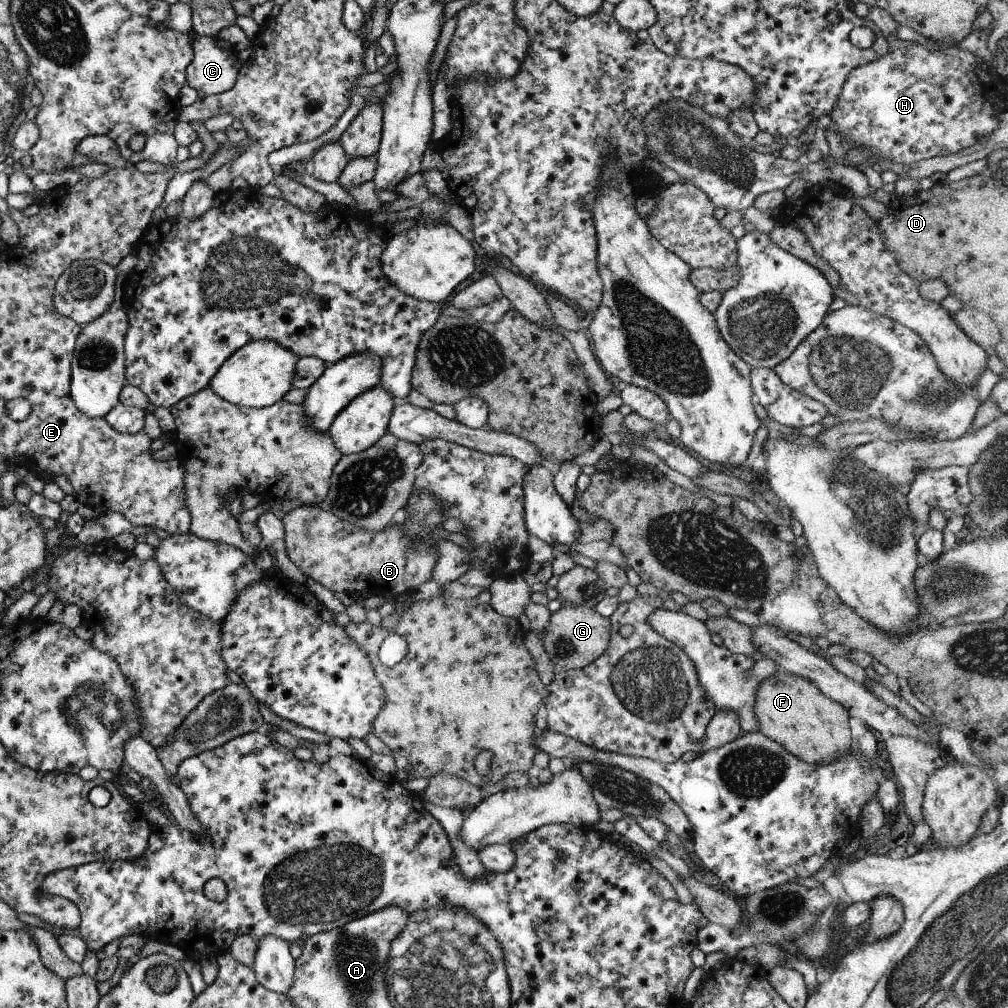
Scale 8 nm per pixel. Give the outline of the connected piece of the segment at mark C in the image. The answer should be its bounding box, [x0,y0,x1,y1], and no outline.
[185,37,242,97]

